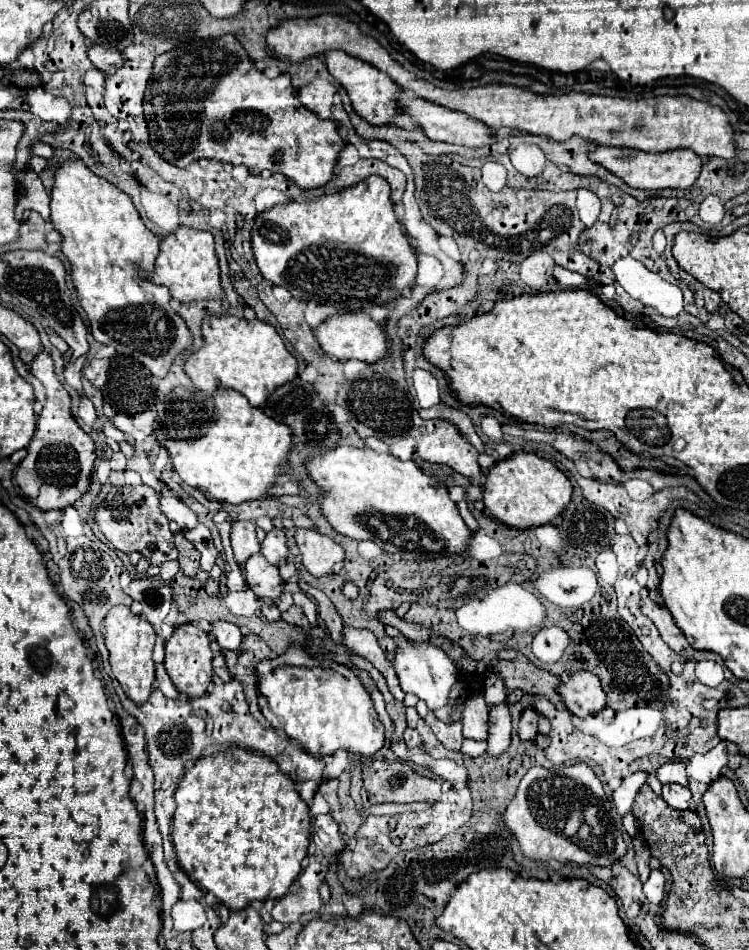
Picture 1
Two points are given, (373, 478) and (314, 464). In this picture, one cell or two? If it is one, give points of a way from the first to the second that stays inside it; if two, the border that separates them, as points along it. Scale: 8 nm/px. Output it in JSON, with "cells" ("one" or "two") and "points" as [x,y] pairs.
{"cells":"one","points":[[343,468]]}

